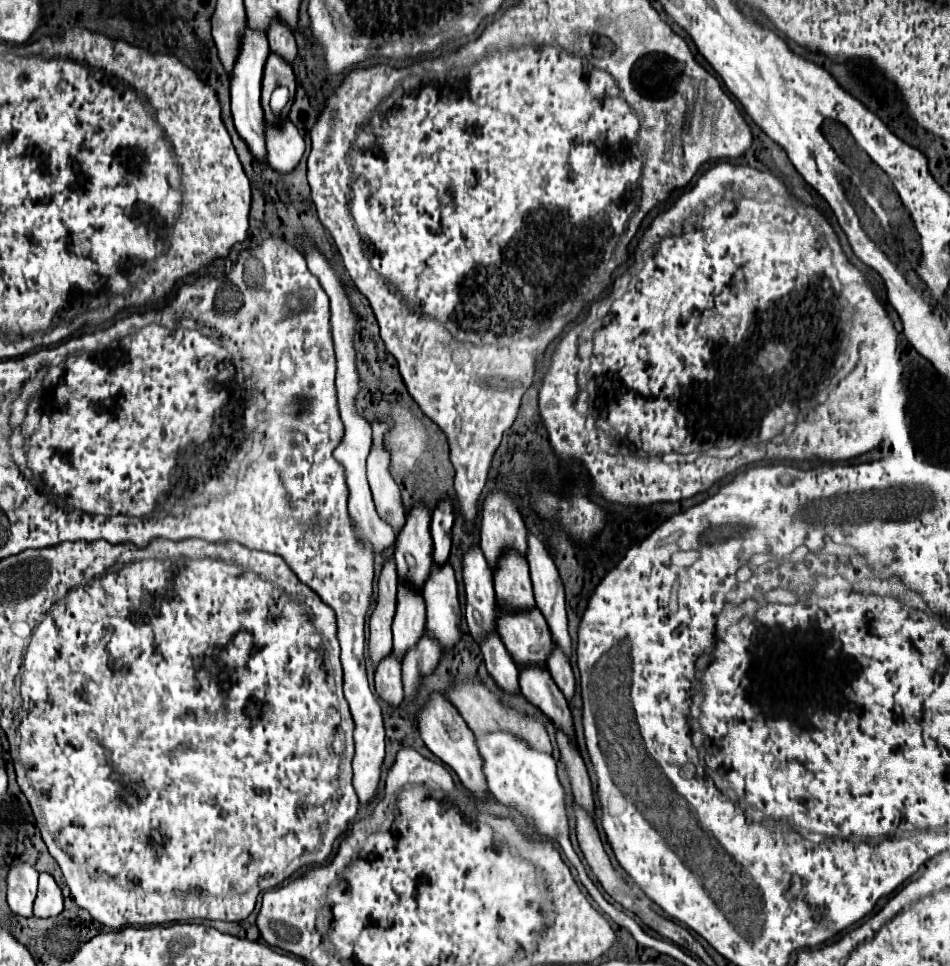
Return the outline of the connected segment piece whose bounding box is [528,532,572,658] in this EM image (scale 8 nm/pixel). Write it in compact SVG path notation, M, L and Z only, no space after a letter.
M528 532L528 564L534 584L536 606L548 620L548 628L556 644L560 644L560 648L564 648L564 654L570 658L572 640L568 634L568 618L564 608L564 586L544 544L530 532Z

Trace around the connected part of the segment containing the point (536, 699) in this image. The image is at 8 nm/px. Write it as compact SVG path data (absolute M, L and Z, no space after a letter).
M542 666L520 668L520 688L524 698L536 706L554 724L554 728L568 732L568 736L572 736L572 744L576 744L570 706L554 684L550 672Z

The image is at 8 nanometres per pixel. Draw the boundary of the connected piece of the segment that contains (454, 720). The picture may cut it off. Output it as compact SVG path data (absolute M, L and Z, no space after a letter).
M432 694L430 700L426 702L426 706L422 708L420 716L418 716L418 724L420 724L422 740L430 748L430 752L436 754L442 762L446 762L456 772L460 782L470 790L470 794L474 798L486 802L490 796L490 790L488 790L488 784L484 782L482 756L476 748L476 738L474 738L472 730L468 728L464 718L458 714L458 710L444 696Z

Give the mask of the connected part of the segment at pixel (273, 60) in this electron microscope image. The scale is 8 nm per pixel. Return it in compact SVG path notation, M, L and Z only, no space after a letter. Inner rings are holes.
M270 54L266 68L264 68L264 78L262 78L262 108L264 108L264 120L272 120L272 124L276 124L276 116L272 114L268 102L270 102L270 94L274 92L276 86L288 86L290 92L294 92L296 82L294 82L294 72L292 68L278 56L278 54Z

